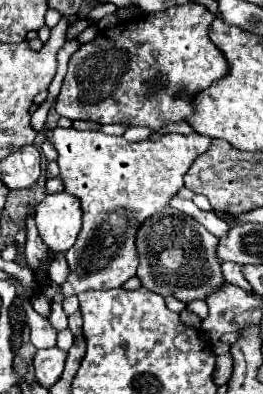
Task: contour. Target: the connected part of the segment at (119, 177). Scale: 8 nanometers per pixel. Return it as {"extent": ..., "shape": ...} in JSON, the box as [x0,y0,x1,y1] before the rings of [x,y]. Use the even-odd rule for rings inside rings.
{"extent":[43,127,211,297],"shape":[[[43,127],[43,137],[59,153],[59,177],[65,193],[75,195],[83,209],[83,227],[75,245],[65,253],[69,277],[61,285],[63,297],[93,289],[121,287],[137,273],[137,229],[141,223],[169,207],[169,201],[183,187],[183,177],[193,161],[209,149],[211,137],[193,133],[167,133],[153,141],[129,143],[123,137],[111,137],[99,131],[77,131],[73,127]]]}

